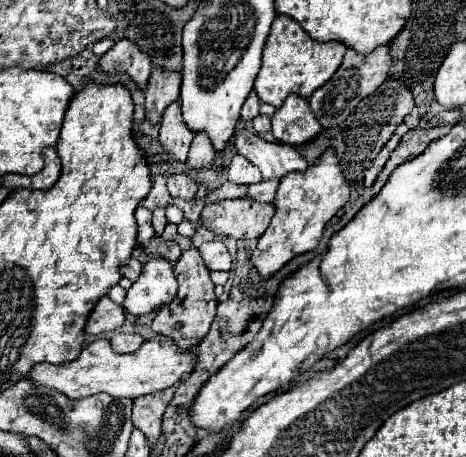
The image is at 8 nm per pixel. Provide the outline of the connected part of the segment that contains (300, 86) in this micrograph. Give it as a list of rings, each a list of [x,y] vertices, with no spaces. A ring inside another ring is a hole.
[[[277,16],[271,24],[269,38],[265,42],[263,62],[261,62],[261,70],[255,78],[253,90],[257,92],[261,102],[267,102],[275,108],[279,108],[283,104],[283,100],[287,98],[287,94],[291,94],[291,92],[309,98],[319,86],[323,86],[335,74],[335,70],[339,68],[339,64],[343,60],[345,50],[347,50],[347,46],[343,42],[311,40],[309,34],[305,30],[301,30],[301,26],[297,22],[293,22],[293,18]]]

